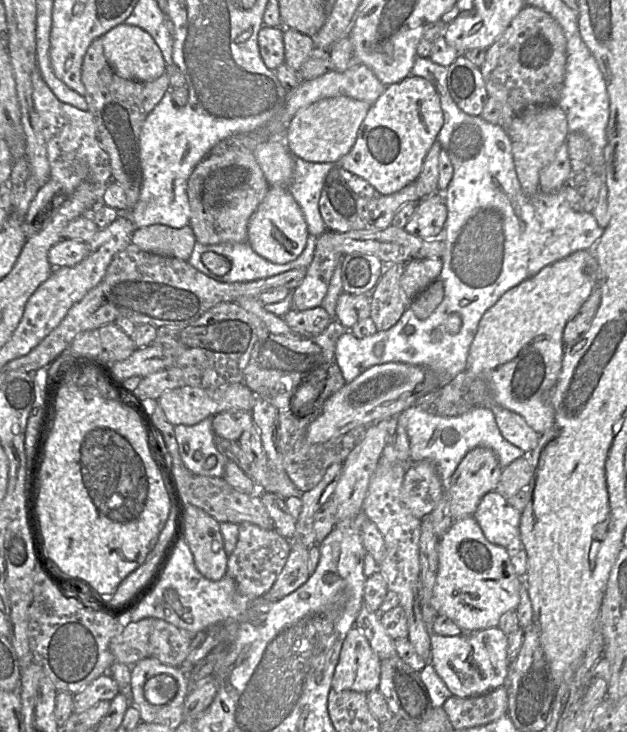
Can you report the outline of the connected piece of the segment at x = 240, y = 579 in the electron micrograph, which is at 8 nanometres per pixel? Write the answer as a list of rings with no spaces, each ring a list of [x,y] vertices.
[[[239,524],[239,537],[235,549],[229,555],[226,575],[231,577],[241,594],[249,598],[262,597],[270,590],[281,573],[291,552],[292,541],[275,529],[263,529],[255,524]]]

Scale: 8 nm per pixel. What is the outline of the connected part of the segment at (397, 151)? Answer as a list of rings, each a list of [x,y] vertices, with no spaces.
[[[409,75],[398,83],[386,86],[360,125],[352,149],[339,160],[337,166],[363,178],[381,195],[393,194],[418,179],[424,159],[438,140],[443,124],[444,113],[434,85],[425,78]]]

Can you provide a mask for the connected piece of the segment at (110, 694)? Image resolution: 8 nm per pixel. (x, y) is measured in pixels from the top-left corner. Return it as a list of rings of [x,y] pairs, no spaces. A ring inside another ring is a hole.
[[[109,672],[102,674],[73,695],[73,712],[82,712],[102,700],[111,701],[118,693],[119,686]]]

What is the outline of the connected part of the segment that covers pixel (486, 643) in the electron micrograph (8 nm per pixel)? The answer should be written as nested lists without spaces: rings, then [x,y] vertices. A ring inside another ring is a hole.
[[[498,627],[458,636],[431,635],[431,663],[452,695],[461,698],[485,694],[504,686],[510,660],[508,636]]]

